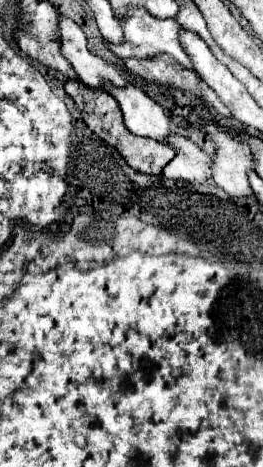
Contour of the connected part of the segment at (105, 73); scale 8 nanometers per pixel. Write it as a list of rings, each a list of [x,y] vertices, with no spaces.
[[[60,17],[60,39],[62,39],[62,55],[72,63],[78,79],[90,89],[106,89],[104,85],[110,83],[112,87],[126,87],[126,79],[122,73],[106,63],[102,57],[92,55],[86,47],[84,31],[70,19]]]

